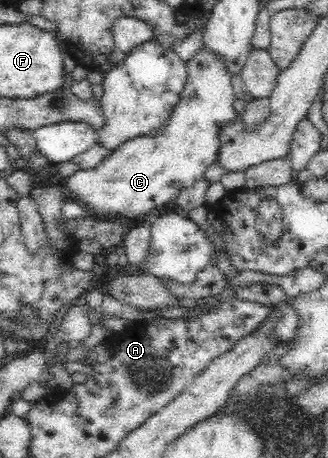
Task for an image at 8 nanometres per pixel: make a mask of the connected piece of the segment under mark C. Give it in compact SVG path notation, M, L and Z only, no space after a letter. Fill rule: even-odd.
M204 46L186 62L186 71L188 79L179 101L169 113L169 117L157 127L157 131L137 135L125 141L123 145L112 151L112 156L109 156L95 169L79 169L71 174L64 180L63 185L70 200L85 205L87 212L97 217L111 215L125 220L134 220L142 214L152 217L162 206L175 202L183 189L194 186L203 178L206 169L215 163L217 153L219 153L219 129L237 118L234 110L236 98L231 86L233 74L229 72L224 59L218 53Z

